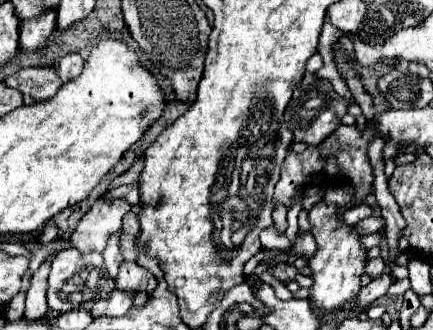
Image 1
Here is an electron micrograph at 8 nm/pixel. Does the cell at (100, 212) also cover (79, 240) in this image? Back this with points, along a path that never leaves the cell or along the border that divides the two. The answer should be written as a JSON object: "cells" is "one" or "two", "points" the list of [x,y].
{"cells":"one","points":[[88,226]]}

